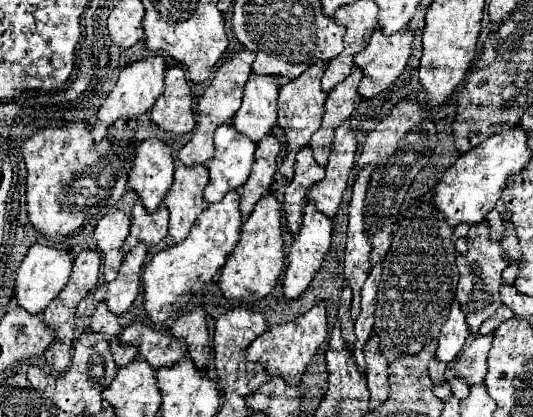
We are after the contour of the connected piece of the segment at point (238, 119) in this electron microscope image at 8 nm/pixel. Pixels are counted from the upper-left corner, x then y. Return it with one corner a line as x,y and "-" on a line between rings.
252,74
244,86
242,106
232,118
232,126
258,144
276,124
278,110
278,82
276,76

